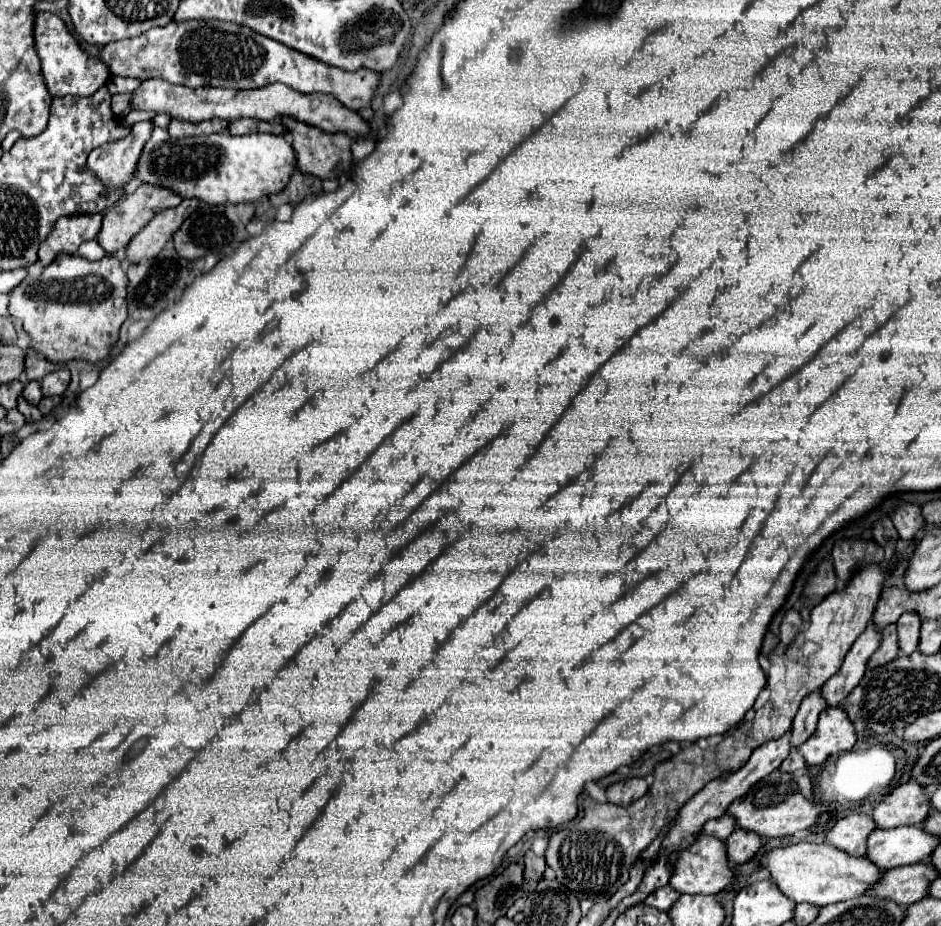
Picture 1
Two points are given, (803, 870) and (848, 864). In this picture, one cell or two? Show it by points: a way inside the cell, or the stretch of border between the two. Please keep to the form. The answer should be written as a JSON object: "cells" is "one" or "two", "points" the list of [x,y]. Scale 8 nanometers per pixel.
{"cells":"one","points":[[824,858]]}

